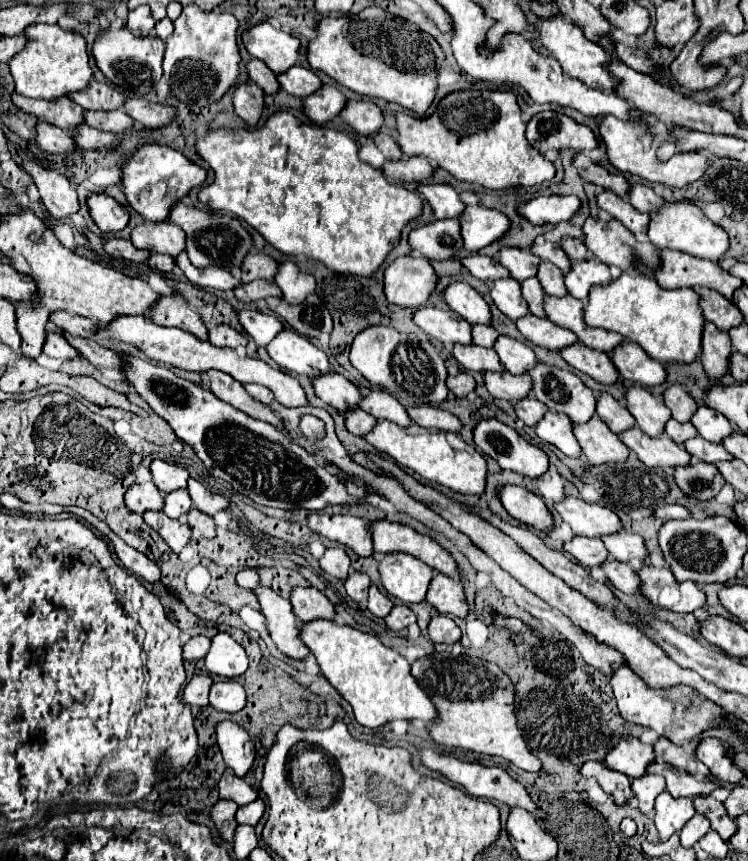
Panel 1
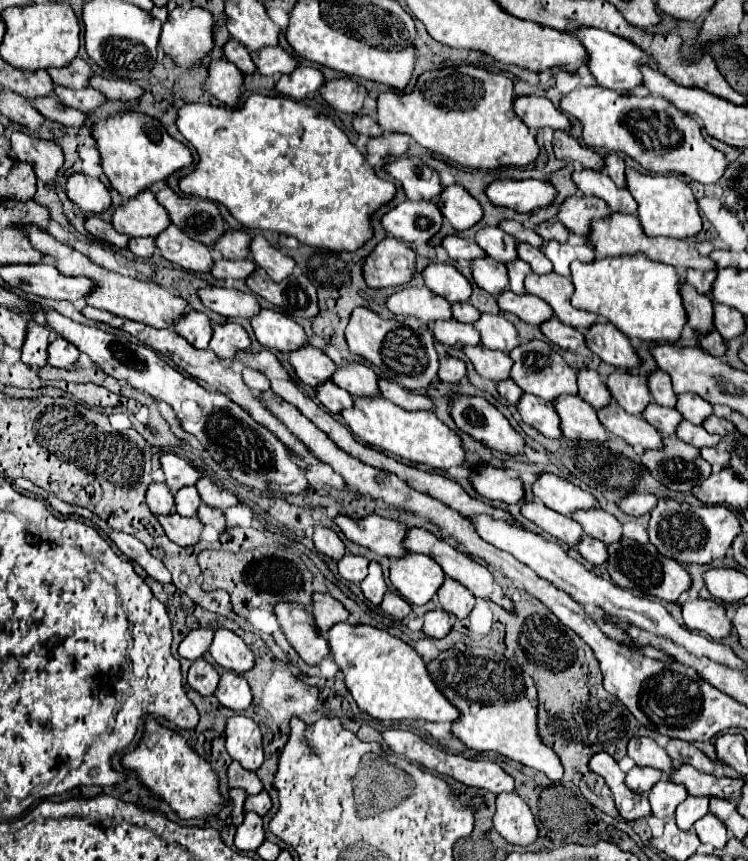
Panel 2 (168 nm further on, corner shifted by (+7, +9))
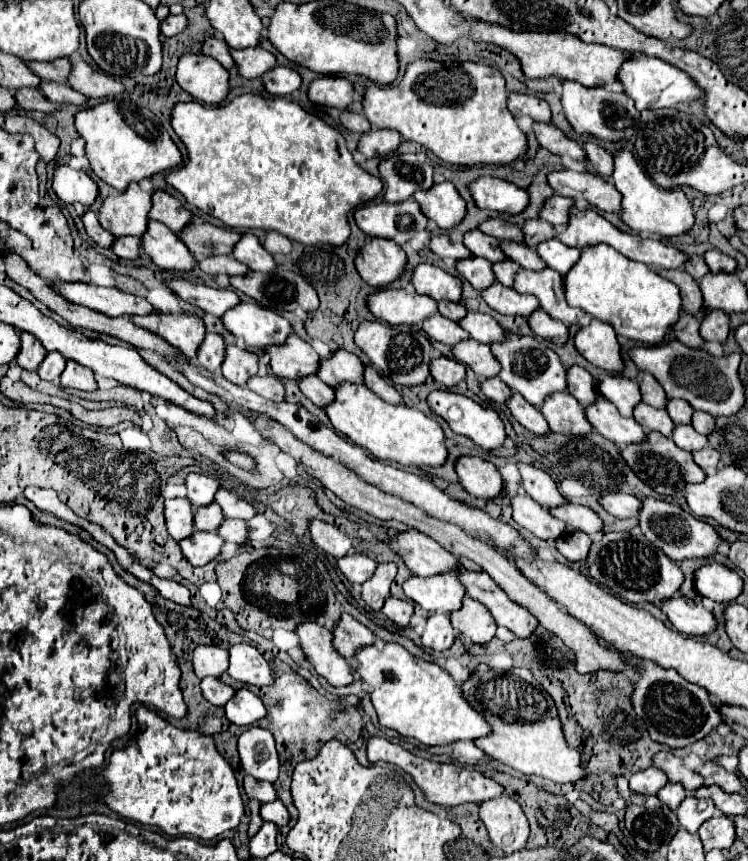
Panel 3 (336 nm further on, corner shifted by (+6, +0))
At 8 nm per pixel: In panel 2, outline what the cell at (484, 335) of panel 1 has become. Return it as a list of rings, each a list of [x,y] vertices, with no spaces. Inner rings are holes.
[[[454,303],[452,305],[452,317],[458,321],[464,321],[464,323],[474,323],[474,319],[480,317],[480,313],[470,303]]]

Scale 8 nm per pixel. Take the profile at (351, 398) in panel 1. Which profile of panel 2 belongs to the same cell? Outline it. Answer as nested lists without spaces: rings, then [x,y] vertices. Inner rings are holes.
[[[304,345],[296,351],[290,351],[288,361],[296,375],[302,379],[302,383],[312,387],[328,381],[332,377],[332,371],[336,369],[336,363],[330,361],[320,349],[312,345]]]

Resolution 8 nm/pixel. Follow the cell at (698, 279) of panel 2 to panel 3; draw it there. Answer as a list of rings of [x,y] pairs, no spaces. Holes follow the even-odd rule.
[[[691,256],[691,260],[689,260],[689,264],[685,264],[683,270],[689,272],[695,282],[701,282],[701,278],[703,278],[705,274],[709,274],[709,266],[707,266],[703,260],[701,260],[701,262],[695,262],[693,256]]]

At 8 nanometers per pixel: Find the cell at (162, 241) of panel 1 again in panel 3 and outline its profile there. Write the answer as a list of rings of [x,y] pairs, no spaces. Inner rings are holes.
[[[137,182],[129,184],[125,192],[111,194],[105,198],[99,210],[99,222],[113,236],[137,236],[145,234],[145,226],[149,224],[149,208],[151,194],[143,192]]]

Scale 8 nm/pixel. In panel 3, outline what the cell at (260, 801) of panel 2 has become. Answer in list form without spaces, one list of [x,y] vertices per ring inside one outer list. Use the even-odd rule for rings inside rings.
[[[275,800],[275,802],[269,802],[269,804],[261,804],[261,818],[263,820],[269,820],[277,826],[285,826],[289,822],[289,812],[287,808],[283,806],[281,800]]]

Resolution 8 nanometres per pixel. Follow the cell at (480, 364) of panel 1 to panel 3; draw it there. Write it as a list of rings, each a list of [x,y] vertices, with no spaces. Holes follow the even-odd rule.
[[[435,314],[435,316],[429,316],[425,322],[423,322],[423,330],[427,332],[429,338],[441,342],[441,344],[447,344],[447,346],[453,346],[453,344],[459,344],[461,340],[467,340],[469,334],[453,320],[441,316],[441,314]]]

